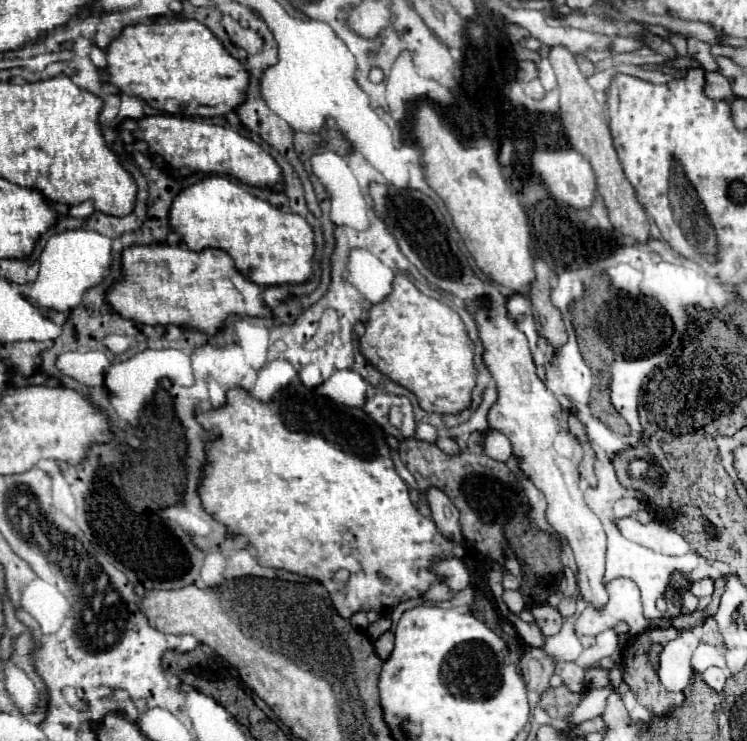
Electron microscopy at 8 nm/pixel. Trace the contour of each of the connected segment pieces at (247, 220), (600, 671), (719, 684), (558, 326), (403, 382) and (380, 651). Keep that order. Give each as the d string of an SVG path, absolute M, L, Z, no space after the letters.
M208 176L202 182L182 190L172 202L170 222L174 232L180 234L180 238L186 242L190 250L200 252L204 248L218 248L228 252L236 262L236 268L246 272L248 280L256 282L262 288L304 284L314 276L312 258L316 254L316 244L314 244L314 230L306 222L306 218L300 214L284 212L280 206L274 206L268 200L250 194L248 190L242 188L242 184L238 184L236 180L228 180L226 176Z
M588 668L586 670L586 686L588 688L602 688L608 684L608 670L604 668Z
M708 668L706 672L702 672L702 678L704 678L704 682L706 682L710 688L722 692L724 682L726 682L726 678L728 678L728 672L722 670L722 668Z
M536 260L534 270L536 284L530 288L530 302L536 330L538 336L546 338L552 344L552 348L558 350L560 346L564 346L564 342L568 342L568 334L564 328L562 312L550 300L550 268L544 260Z
M396 274L394 290L384 302L370 308L370 318L366 322L366 334L360 338L362 352L382 374L386 374L396 384L408 388L416 394L420 406L426 412L438 414L460 414L472 406L472 390L476 386L476 366L474 366L474 342L468 338L466 326L456 310L422 294L404 274Z
M384 632L376 642L374 642L374 648L376 648L376 654L386 660L394 648L394 634L392 632Z

